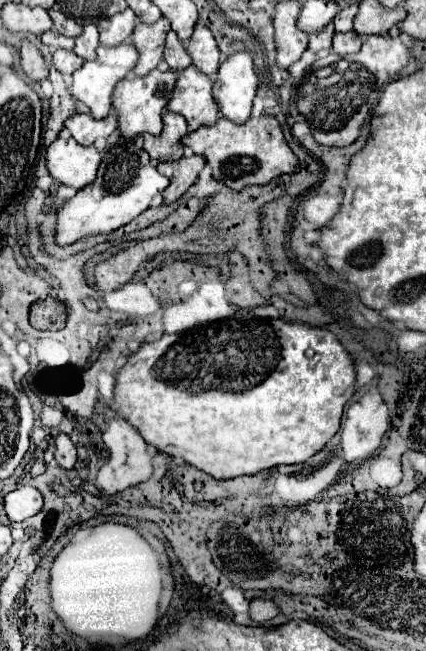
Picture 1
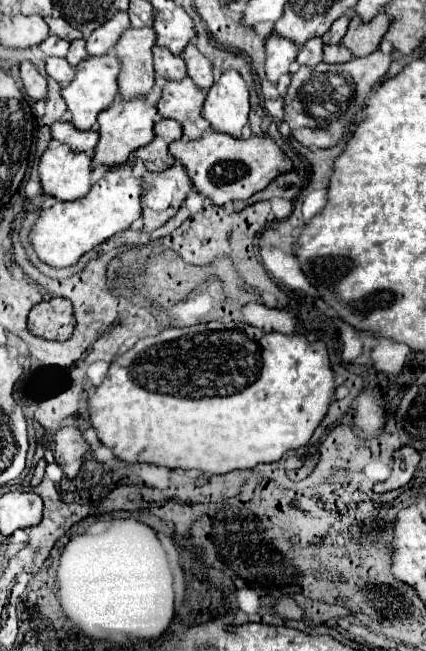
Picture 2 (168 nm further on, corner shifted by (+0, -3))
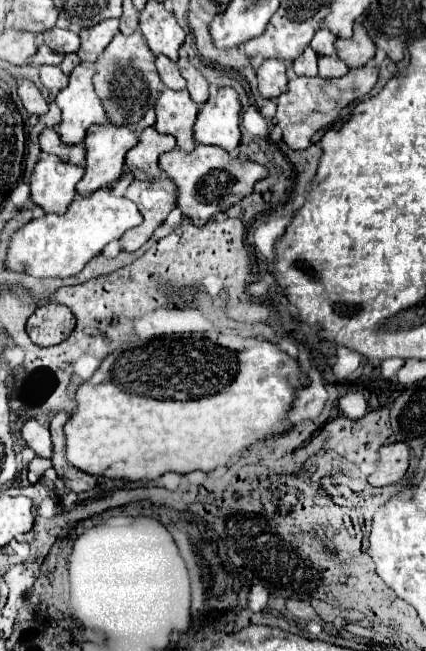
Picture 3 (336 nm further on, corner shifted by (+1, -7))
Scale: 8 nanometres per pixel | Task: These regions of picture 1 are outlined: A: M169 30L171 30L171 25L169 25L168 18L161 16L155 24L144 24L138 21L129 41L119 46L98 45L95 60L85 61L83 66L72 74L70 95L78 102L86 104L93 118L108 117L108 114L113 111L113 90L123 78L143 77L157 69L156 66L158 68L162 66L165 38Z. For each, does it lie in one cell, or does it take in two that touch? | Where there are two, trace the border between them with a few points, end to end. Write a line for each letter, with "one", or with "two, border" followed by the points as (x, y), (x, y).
A: two, border (128, 41), (137, 51), (137, 60), (130, 71), (131, 75)

